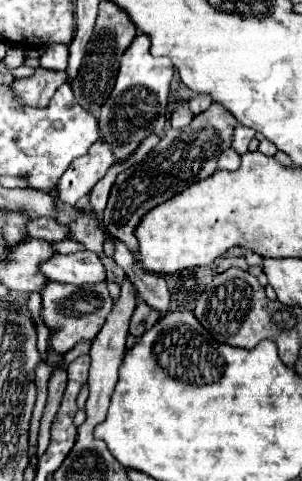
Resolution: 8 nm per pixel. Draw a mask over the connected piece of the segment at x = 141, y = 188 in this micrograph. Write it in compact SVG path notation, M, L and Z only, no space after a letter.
M211 104L205 112L197 114L189 126L181 130L171 128L161 138L155 150L151 150L141 162L129 166L117 176L103 214L105 230L113 238L125 242L127 248L135 254L137 238L133 236L133 230L145 216L145 212L185 190L189 184L211 176L217 170L217 156L231 146L235 126L237 120L231 116L229 110L221 108L221 104Z

